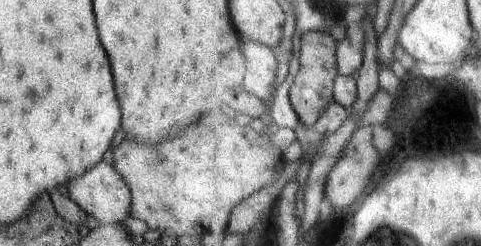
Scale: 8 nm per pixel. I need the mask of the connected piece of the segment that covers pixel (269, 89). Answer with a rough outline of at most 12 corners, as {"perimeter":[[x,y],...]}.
{"perimeter":[[247,41],[245,87],[274,103],[280,85],[277,51]]}

